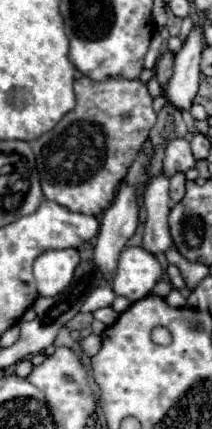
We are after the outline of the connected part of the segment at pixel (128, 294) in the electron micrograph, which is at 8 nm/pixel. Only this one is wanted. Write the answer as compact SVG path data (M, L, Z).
M126 248L120 254L112 290L130 302L136 302L148 296L160 278L162 266L154 254L144 248Z

